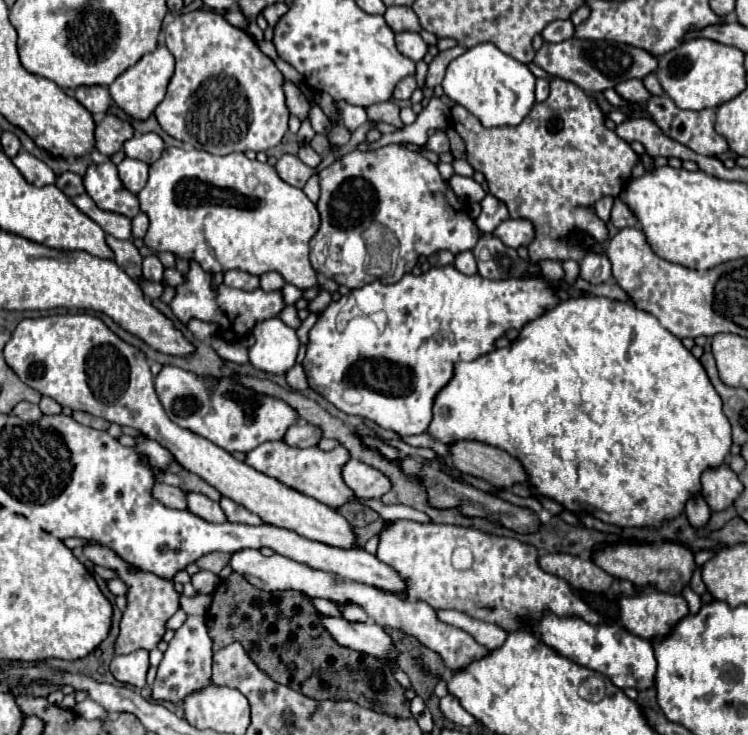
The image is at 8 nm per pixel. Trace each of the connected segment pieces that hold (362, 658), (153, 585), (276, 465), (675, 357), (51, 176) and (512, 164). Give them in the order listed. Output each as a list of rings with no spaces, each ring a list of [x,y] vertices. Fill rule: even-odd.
[[[231,573],[213,593],[209,609],[209,637],[213,639],[215,651],[239,641],[253,663],[261,671],[267,671],[273,681],[305,693],[311,699],[355,701],[361,707],[369,707],[397,719],[411,717],[409,699],[389,667],[367,653],[337,645],[337,641],[319,625],[317,609],[299,591],[267,593],[251,585],[239,573]]]
[[[89,545],[89,547],[83,549],[83,553],[95,565],[115,569],[119,579],[127,585],[127,607],[121,615],[119,635],[117,635],[117,641],[115,641],[115,655],[127,655],[127,653],[133,653],[133,651],[139,651],[139,649],[145,649],[145,651],[155,649],[159,645],[159,641],[163,639],[165,631],[167,631],[167,627],[165,627],[167,619],[179,609],[181,593],[175,591],[173,581],[163,579],[155,573],[135,569],[133,565],[123,561],[115,551],[111,551],[109,547],[103,547],[103,545]]]
[[[267,441],[267,443],[259,445],[257,449],[253,449],[251,453],[247,453],[245,463],[251,465],[253,469],[257,469],[261,473],[269,473],[271,477],[283,481],[285,485],[337,509],[343,503],[353,501],[353,497],[355,497],[341,479],[341,467],[343,467],[343,461],[347,461],[347,459],[349,459],[349,453],[343,447],[337,447],[337,449],[325,453],[317,447],[299,449],[299,447],[289,447],[283,441]]]
[[[577,297],[561,301],[555,309],[547,311],[535,321],[529,321],[519,333],[517,341],[513,341],[509,347],[495,349],[469,363],[455,363],[453,379],[435,397],[429,435],[443,445],[453,445],[455,441],[481,441],[507,451],[511,457],[521,461],[535,497],[549,497],[575,515],[591,515],[617,527],[659,529],[665,521],[679,517],[685,509],[685,503],[701,491],[701,475],[707,469],[723,465],[725,457],[731,453],[731,423],[721,407],[721,397],[711,385],[701,361],[693,357],[689,349],[685,349],[679,337],[663,329],[663,325],[651,313],[607,297]]]
[[[19,151],[15,157],[13,157],[13,165],[21,171],[21,175],[35,187],[45,187],[45,185],[51,185],[55,183],[57,175],[43,163],[39,161],[37,157],[31,157],[31,153],[27,151]]]
[[[565,79],[551,81],[551,93],[547,101],[535,103],[531,113],[521,121],[519,127],[483,127],[477,117],[473,117],[465,107],[455,105],[451,109],[451,127],[463,137],[467,147],[467,163],[485,175],[489,193],[501,199],[511,219],[529,219],[535,229],[537,237],[529,245],[529,259],[533,263],[555,259],[559,263],[573,259],[577,263],[583,261],[587,249],[573,237],[573,229],[581,233],[591,233],[597,241],[607,241],[607,227],[595,215],[593,203],[601,197],[615,197],[623,191],[631,177],[631,169],[639,163],[639,155],[629,147],[627,141],[617,137],[615,131],[605,127],[605,115],[601,113],[599,105],[575,83]]]

